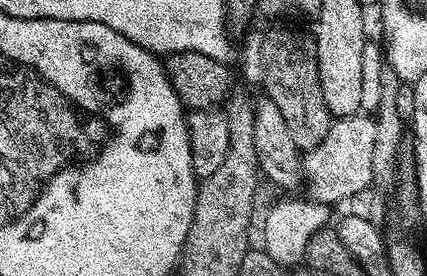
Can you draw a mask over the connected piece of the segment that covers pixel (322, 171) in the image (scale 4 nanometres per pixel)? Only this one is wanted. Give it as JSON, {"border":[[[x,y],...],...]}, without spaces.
{"border":[[[363,112],[355,113],[349,117],[338,117],[333,120],[332,126],[328,129],[326,139],[322,139],[322,143],[318,147],[307,150],[302,157],[302,173],[306,178],[306,185],[308,181],[307,196],[314,201],[321,201],[323,205],[332,207],[335,206],[335,201],[344,201],[347,197],[356,197],[364,188],[369,188],[372,185],[372,168],[374,167],[374,139],[376,138],[376,122],[371,116],[365,115]]]}

